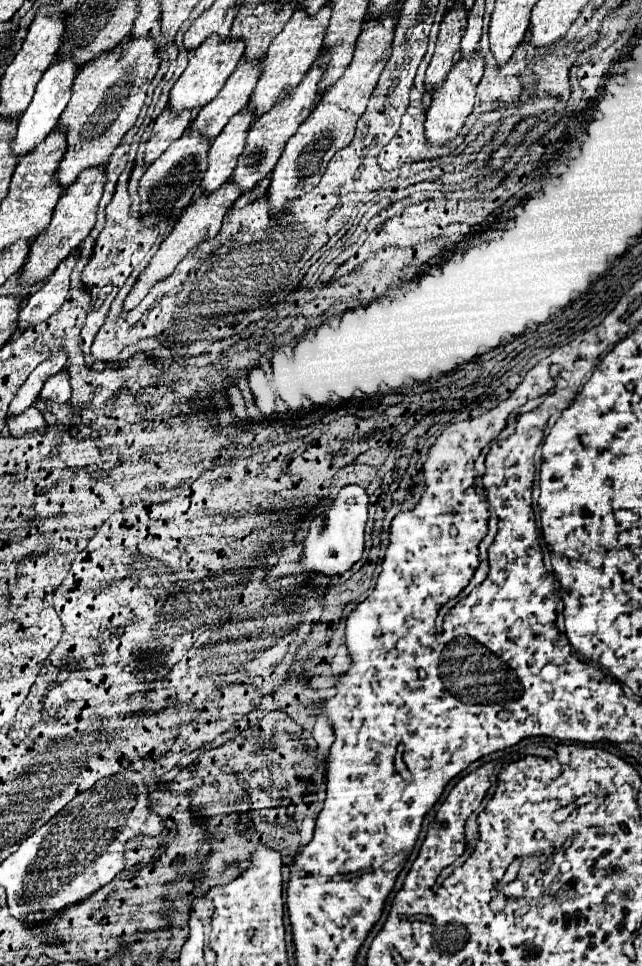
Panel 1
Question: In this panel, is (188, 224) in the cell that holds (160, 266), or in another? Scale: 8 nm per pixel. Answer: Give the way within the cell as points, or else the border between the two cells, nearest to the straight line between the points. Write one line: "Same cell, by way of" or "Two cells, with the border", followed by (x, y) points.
Same cell, by way of (175, 245)

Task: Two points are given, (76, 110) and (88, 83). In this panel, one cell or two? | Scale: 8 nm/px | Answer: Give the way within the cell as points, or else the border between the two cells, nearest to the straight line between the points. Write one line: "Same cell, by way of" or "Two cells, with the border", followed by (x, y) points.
Same cell, by way of (81, 97)

